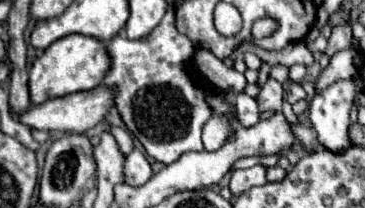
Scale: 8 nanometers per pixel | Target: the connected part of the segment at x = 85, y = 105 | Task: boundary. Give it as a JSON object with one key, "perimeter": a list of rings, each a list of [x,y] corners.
{"perimeter":[[[97,86],[93,90],[87,92],[75,92],[75,94],[67,94],[67,96],[59,96],[59,98],[49,98],[43,104],[31,106],[23,112],[17,112],[17,122],[33,128],[33,130],[49,130],[49,132],[85,132],[93,126],[97,126],[107,110],[113,106],[113,96],[115,90],[107,88],[107,86]]]}

